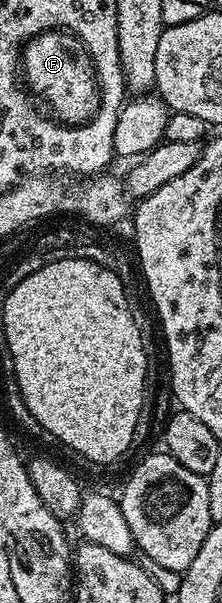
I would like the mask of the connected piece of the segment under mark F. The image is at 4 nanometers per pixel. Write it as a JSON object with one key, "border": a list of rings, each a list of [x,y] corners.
{"border":[[[49,30],[36,35],[26,43],[20,55],[20,70],[25,85],[49,107],[57,121],[68,126],[80,126],[98,113],[100,78],[90,51],[74,34],[65,30]]]}

